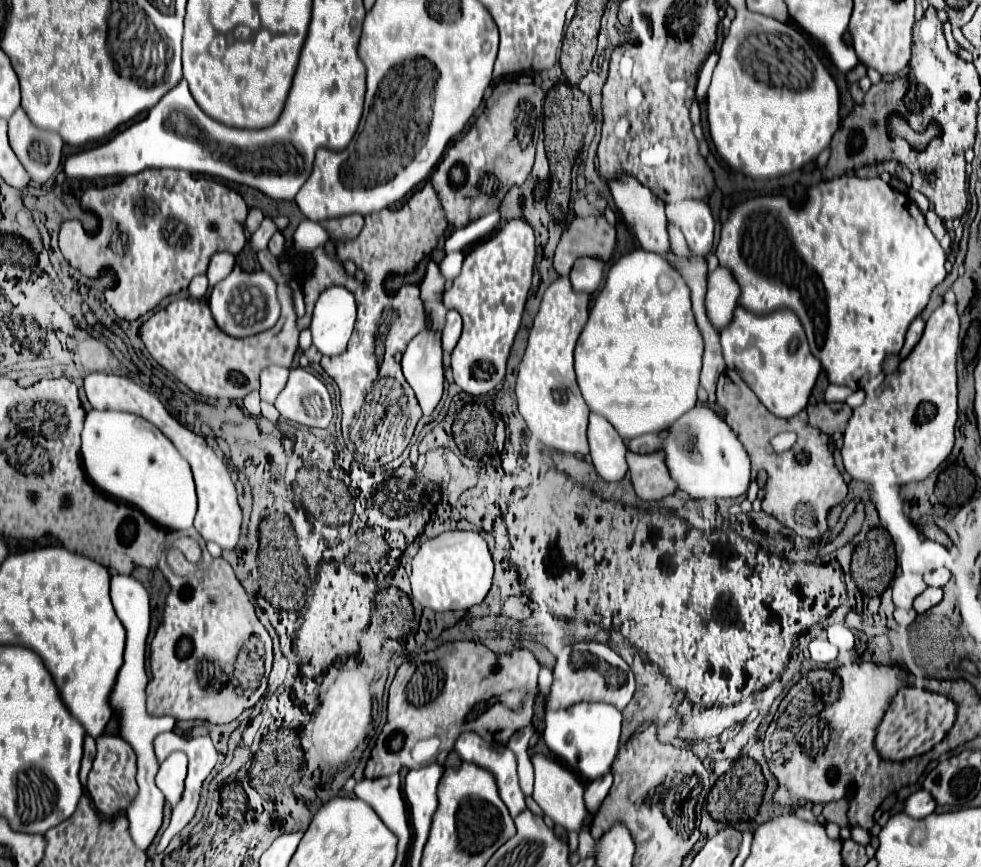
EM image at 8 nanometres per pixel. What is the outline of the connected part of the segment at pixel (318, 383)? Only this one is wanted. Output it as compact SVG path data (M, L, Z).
M300 366L290 370L288 384L278 394L274 406L286 420L308 428L326 428L332 420L328 388L322 384L322 380Z

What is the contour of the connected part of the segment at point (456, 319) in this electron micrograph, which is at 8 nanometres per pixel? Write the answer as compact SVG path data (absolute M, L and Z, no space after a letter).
M450 310L446 316L446 328L444 328L444 336L442 336L442 346L446 352L452 352L458 338L462 332L462 318L456 310Z

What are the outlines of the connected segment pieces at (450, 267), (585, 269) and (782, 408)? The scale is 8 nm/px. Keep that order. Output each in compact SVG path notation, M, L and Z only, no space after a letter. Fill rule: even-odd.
M450 252L444 256L444 260L438 264L440 274L446 278L446 282L450 284L458 274L460 274L460 266L462 266L464 254L462 252Z
M582 256L574 262L572 272L570 272L570 280L574 290L578 292L594 292L600 282L602 282L602 260L600 258L592 258L592 256Z
M738 306L734 320L720 334L720 344L727 369L736 370L774 416L790 418L806 406L820 362L812 356L804 328L792 310L756 316Z

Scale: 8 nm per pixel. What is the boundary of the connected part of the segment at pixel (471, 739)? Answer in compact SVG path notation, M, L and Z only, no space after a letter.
M462 732L454 742L452 752L458 754L462 760L470 760L470 762L478 762L478 766L486 766L486 770L494 774L498 782L500 798L504 800L512 816L518 814L518 810L526 808L524 794L518 786L516 758L506 746L502 748L490 744L476 732Z

